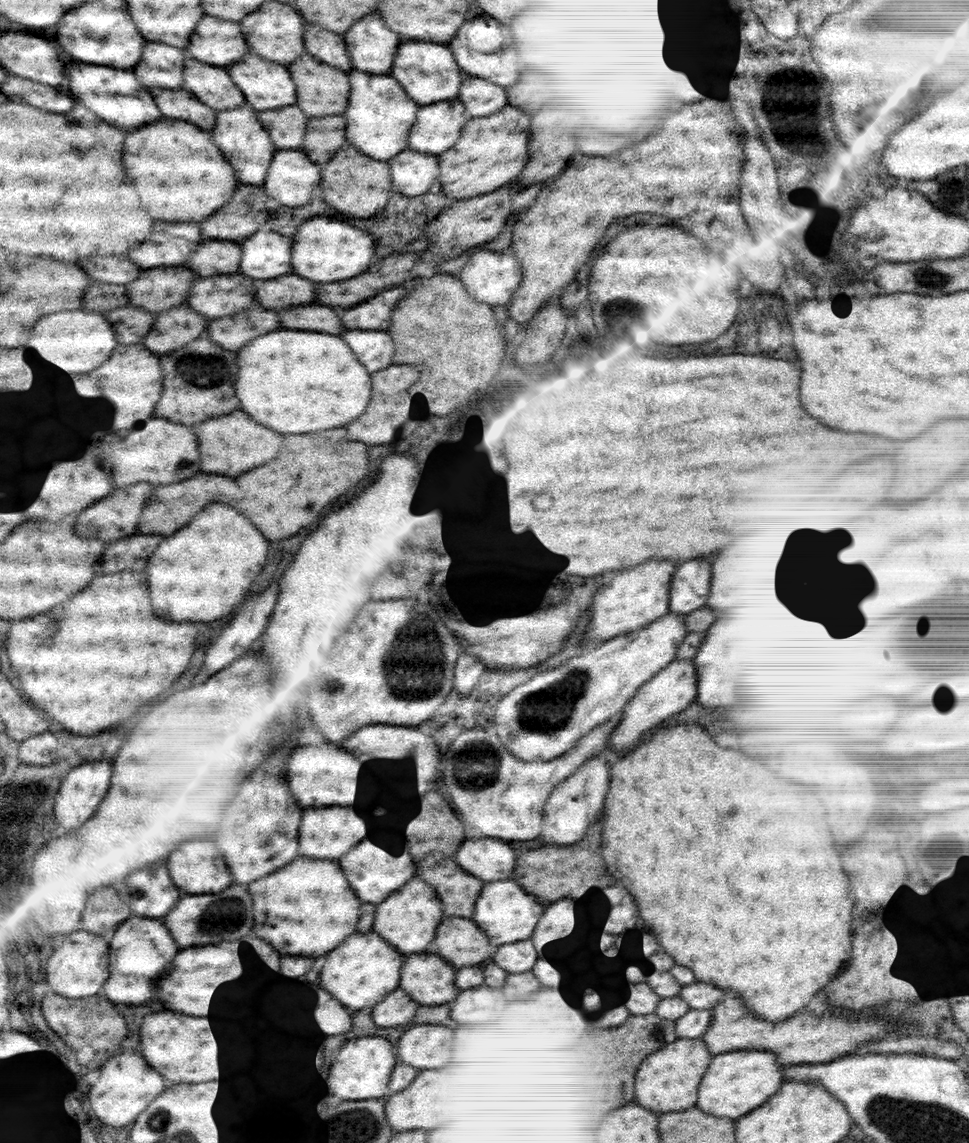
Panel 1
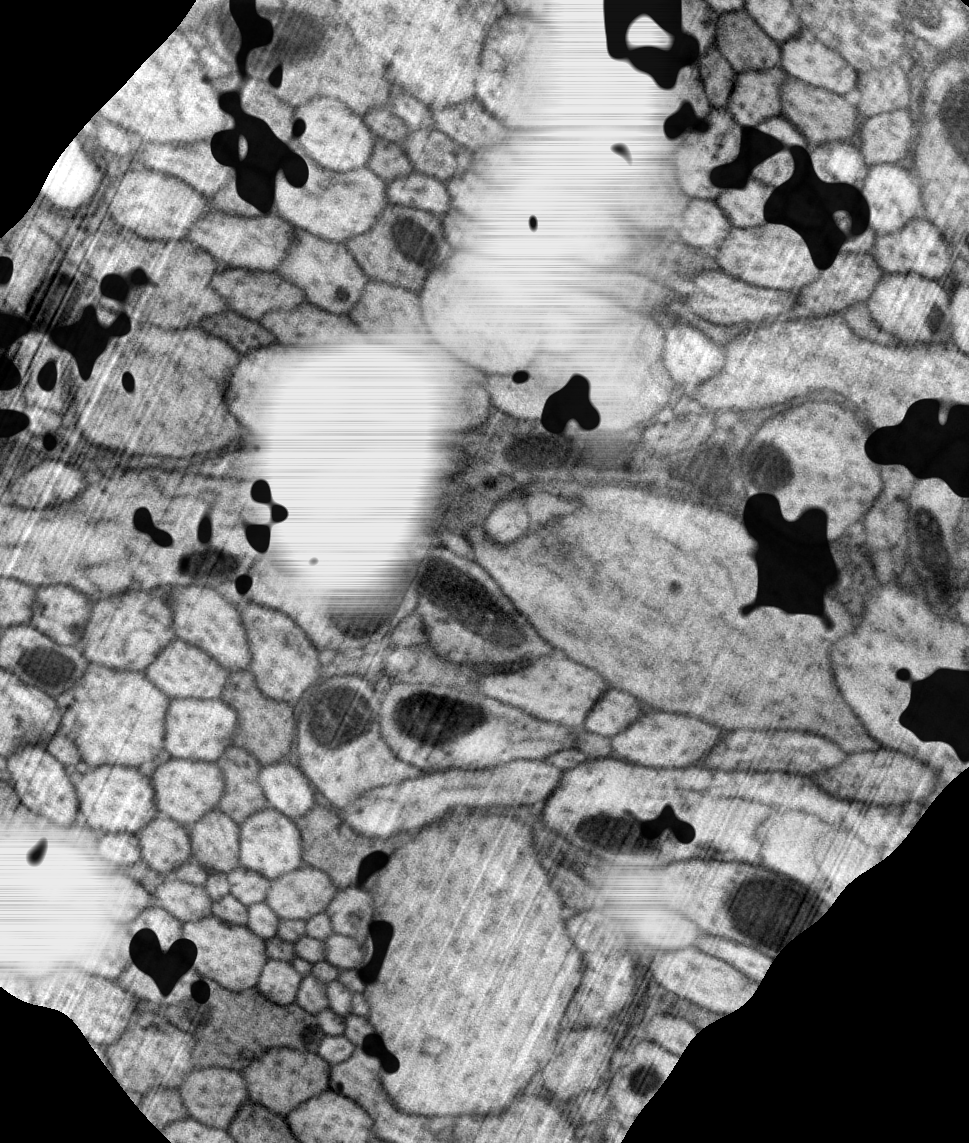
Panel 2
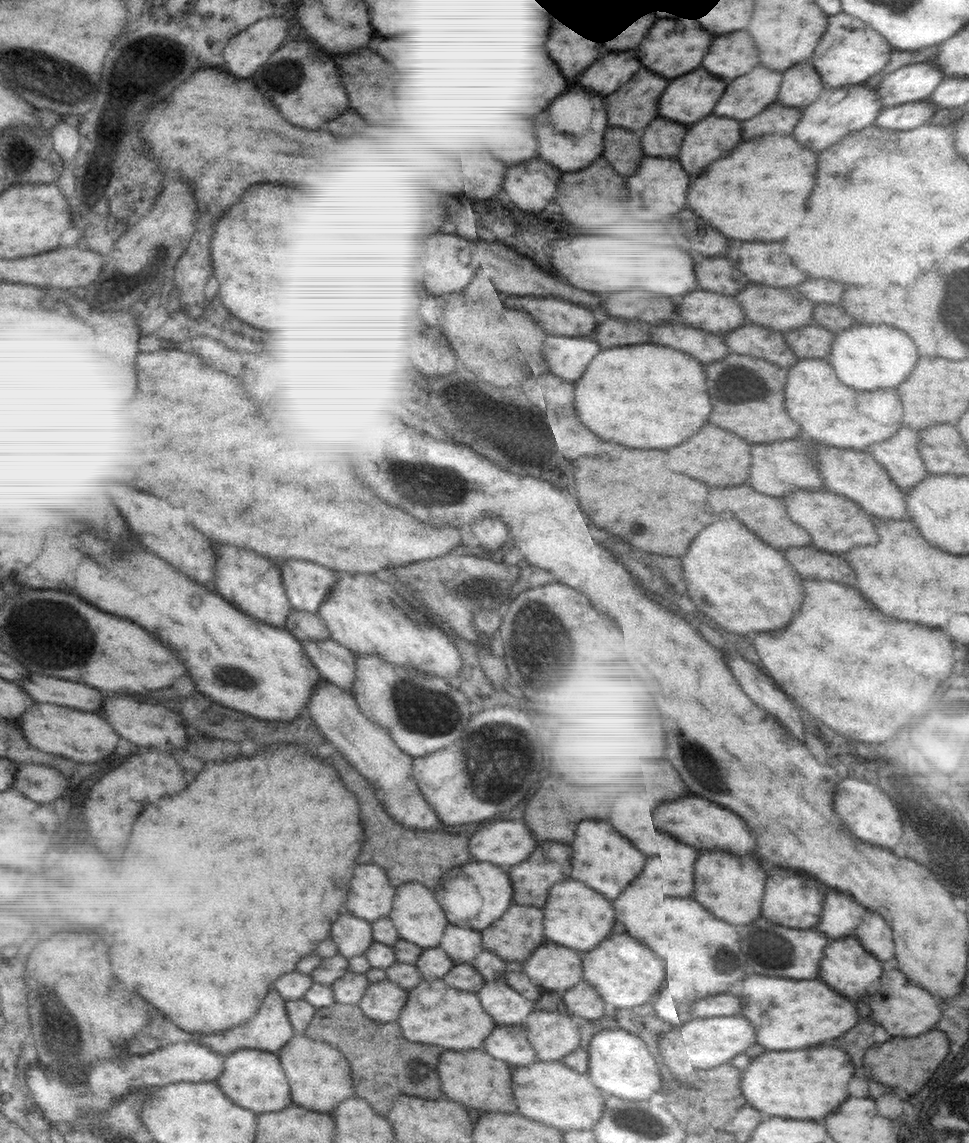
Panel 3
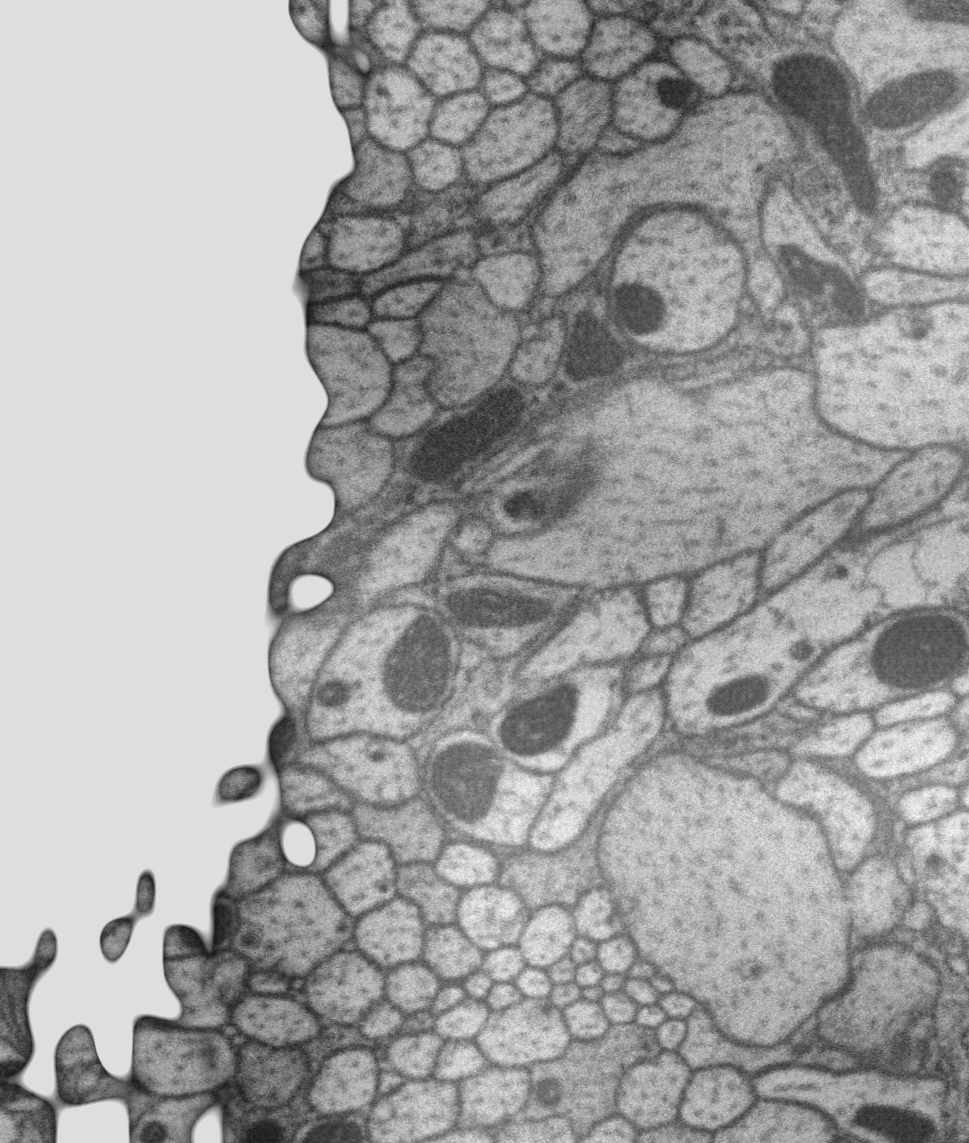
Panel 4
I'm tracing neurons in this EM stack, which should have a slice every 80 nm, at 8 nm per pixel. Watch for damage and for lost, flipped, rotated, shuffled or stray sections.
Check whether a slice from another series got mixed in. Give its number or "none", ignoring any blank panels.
none

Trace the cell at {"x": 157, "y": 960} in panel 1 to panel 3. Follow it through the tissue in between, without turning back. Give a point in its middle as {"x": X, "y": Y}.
{"x": 846, "y": 966}

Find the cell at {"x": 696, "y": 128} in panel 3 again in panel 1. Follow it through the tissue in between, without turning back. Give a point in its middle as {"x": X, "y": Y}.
{"x": 239, "y": 134}

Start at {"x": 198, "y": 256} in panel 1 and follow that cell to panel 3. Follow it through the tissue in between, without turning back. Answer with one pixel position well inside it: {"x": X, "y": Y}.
{"x": 717, "y": 274}

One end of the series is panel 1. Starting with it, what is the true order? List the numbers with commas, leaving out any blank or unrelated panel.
1, 2, 4, 3

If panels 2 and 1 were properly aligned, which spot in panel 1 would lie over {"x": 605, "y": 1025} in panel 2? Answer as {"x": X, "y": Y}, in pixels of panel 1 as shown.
{"x": 876, "y": 833}

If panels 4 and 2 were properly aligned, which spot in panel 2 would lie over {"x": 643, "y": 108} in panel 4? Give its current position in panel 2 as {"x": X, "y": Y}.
{"x": 904, "y": 319}

